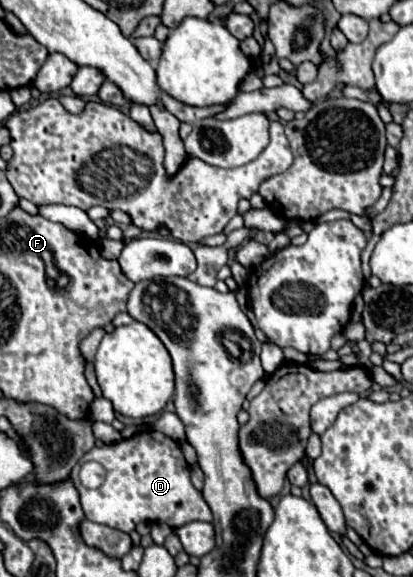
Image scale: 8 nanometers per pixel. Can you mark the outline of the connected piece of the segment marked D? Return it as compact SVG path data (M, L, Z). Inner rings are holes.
M141 431L131 439L123 439L113 445L93 447L83 459L73 467L71 479L81 495L81 505L89 521L131 533L137 523L163 521L169 527L183 527L191 521L211 521L211 509L207 507L201 491L197 491L189 479L189 465L179 449L179 445L159 433ZM85 461L97 461L105 467L105 481L97 489L87 489L79 483L79 467Z

